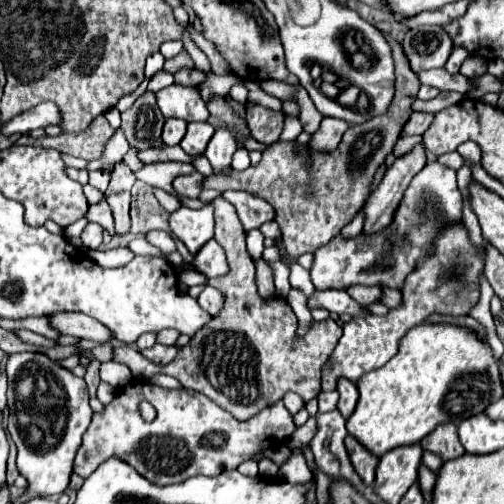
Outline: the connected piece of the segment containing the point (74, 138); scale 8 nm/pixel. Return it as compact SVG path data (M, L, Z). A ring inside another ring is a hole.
M99 115L81 133L61 133L57 137L47 135L47 137L41 137L41 139L33 139L33 137L23 135L19 139L19 145L53 147L53 149L59 149L65 155L73 155L73 157L81 157L85 161L91 161L91 159L101 157L103 145L107 143L107 139L111 135L113 135L113 129L111 129L109 121L105 119L105 115Z

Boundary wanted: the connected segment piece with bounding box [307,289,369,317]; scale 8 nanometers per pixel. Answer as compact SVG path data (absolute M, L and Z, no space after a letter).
M329 289L329 291L317 291L315 295L311 295L307 299L307 307L315 307L315 309L327 309L329 313L337 313L337 315L343 315L343 313L349 313L349 315L369 315L367 311L363 311L363 307L359 303L355 303L345 291L335 291L335 289Z

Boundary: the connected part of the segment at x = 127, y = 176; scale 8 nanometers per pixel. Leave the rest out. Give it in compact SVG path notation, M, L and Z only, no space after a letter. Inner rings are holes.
M117 163L113 173L111 173L111 183L109 183L107 191L105 191L105 197L129 191L133 187L133 183L135 183L135 177L133 177L131 169L127 165L123 165L123 163Z

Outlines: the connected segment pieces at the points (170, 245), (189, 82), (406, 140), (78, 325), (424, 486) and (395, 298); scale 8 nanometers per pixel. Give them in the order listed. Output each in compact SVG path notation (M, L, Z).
M151 231L151 233L147 233L147 241L153 243L153 245L159 245L163 249L163 253L175 251L175 241L165 231Z
M181 69L175 75L175 83L185 87L199 87L203 81L205 81L205 73L199 69Z
M401 137L401 139L397 141L397 145L395 145L393 155L395 155L395 157L403 157L403 155L407 155L407 153L413 149L413 145L415 145L415 137Z
M55 313L49 315L49 323L55 331L59 331L59 335L71 335L95 343L111 341L111 333L107 333L107 327L99 325L99 321L91 317L85 317L83 313Z
M421 465L421 469L419 469L419 489L423 493L425 503L431 503L433 487L435 487L435 473L431 469L427 469L425 465Z
M382 286L383 296L381 303L386 305L389 309L395 308L402 303L402 293L399 290L391 289L387 286Z

